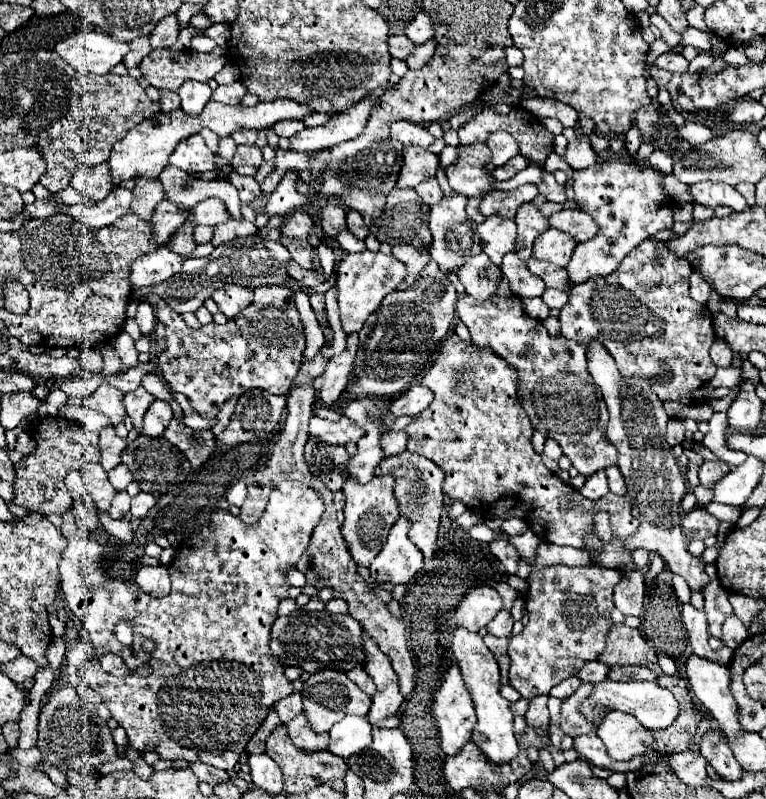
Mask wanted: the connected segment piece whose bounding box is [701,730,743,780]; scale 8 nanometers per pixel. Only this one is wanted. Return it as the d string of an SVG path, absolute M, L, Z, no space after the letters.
M709 730L703 740L701 740L701 754L705 756L707 764L713 766L713 770L723 778L723 780L739 780L743 770L737 764L733 752L729 752L729 748L725 748L725 744L721 744L721 740L717 740L717 736L713 736L713 730Z

